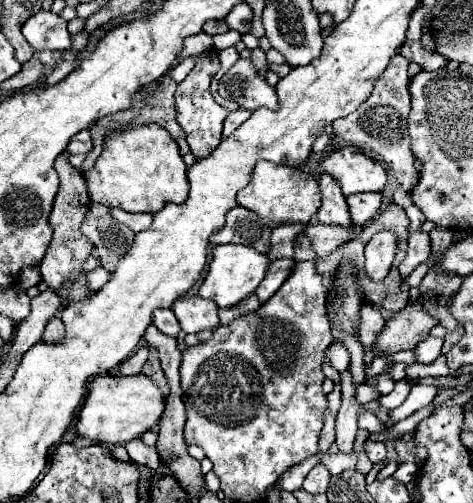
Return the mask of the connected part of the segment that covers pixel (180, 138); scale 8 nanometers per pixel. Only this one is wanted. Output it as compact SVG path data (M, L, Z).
M167 72L165 76L161 76L159 80L155 80L155 84L149 84L145 86L143 90L139 90L135 96L133 96L133 106L125 112L117 112L117 114L111 114L111 116L105 116L101 120L97 120L89 130L91 130L91 136L93 136L93 150L87 154L85 162L83 162L83 170L89 170L95 166L95 160L97 156L101 154L101 148L103 148L103 142L105 142L105 136L107 134L113 134L121 128L131 128L131 126L145 126L145 124L157 124L161 128L165 128L173 140L179 144L179 152L185 156L189 152L189 146L187 146L187 140L185 140L185 132L183 128L177 124L175 120L175 102L173 102L173 94L177 90L177 82L171 78L171 74Z

